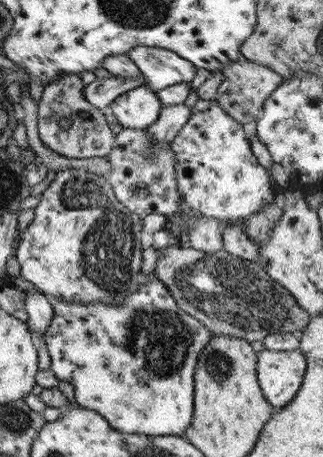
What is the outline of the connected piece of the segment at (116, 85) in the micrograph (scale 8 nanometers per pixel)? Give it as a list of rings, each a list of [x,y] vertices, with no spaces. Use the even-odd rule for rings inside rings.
[[[110,75],[109,78],[94,79],[82,88],[82,95],[88,103],[97,109],[107,111],[107,108],[117,96],[124,94],[128,90],[134,90],[138,86],[144,86],[142,75],[134,79],[122,79]]]

